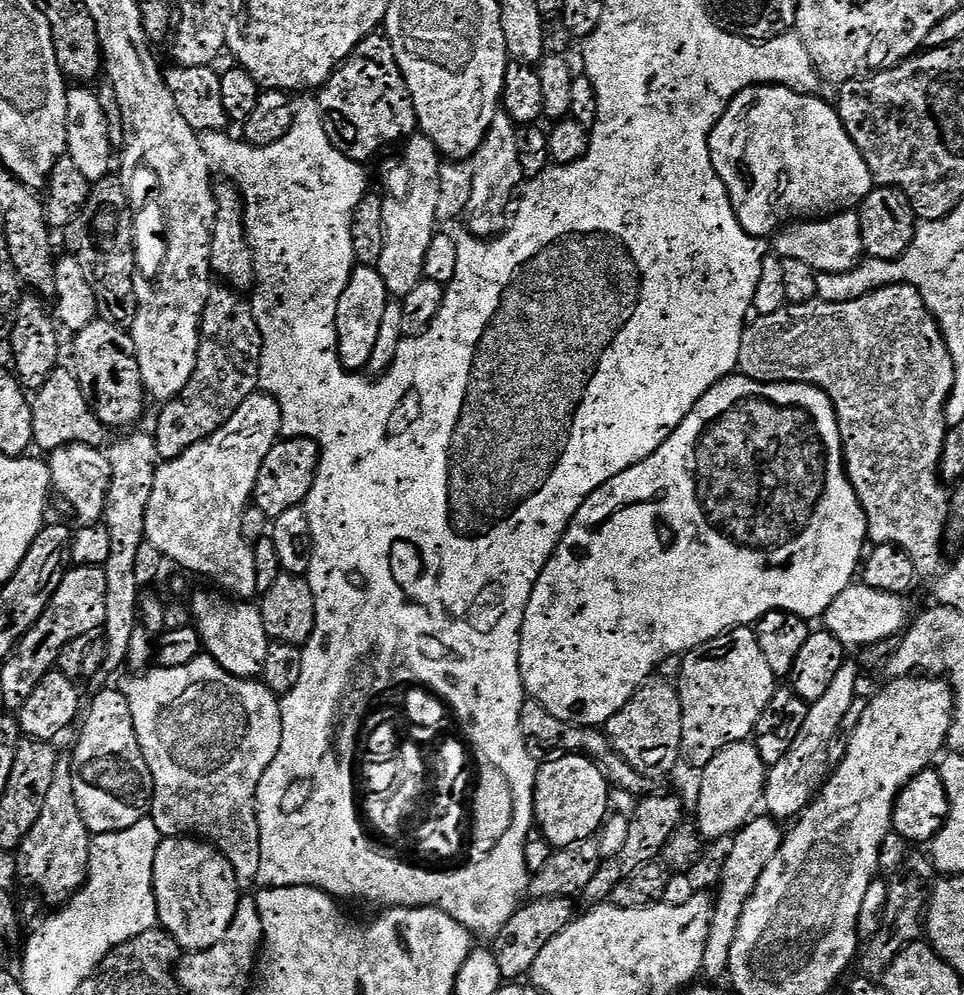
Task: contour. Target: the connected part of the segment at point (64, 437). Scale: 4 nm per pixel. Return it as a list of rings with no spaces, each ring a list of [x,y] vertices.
[[[57,366],[46,378],[45,384],[31,397],[30,403],[34,414],[32,443],[37,449],[40,447],[44,454],[51,454],[56,448],[68,447],[71,444],[84,444],[97,449],[103,445],[105,426],[96,417],[93,401],[81,377],[77,373],[76,376],[72,372],[67,372],[64,366]]]

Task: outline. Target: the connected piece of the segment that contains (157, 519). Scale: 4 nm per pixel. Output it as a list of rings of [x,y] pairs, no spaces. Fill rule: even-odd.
[[[257,390],[252,395],[247,396],[244,400],[239,401],[232,409],[232,416],[221,426],[217,432],[208,440],[198,442],[194,446],[190,446],[190,450],[186,450],[178,458],[173,460],[165,460],[159,465],[154,478],[153,493],[150,494],[150,500],[146,506],[145,514],[145,532],[146,540],[160,551],[164,558],[169,561],[177,560],[181,564],[181,569],[189,568],[192,572],[197,572],[200,576],[209,576],[214,583],[217,584],[217,589],[223,590],[229,597],[239,598],[241,601],[248,602],[253,599],[252,595],[258,592],[256,587],[256,553],[253,545],[243,535],[242,516],[243,512],[250,507],[252,500],[252,491],[256,485],[258,474],[262,470],[262,462],[266,458],[266,454],[270,454],[270,450],[281,439],[282,433],[280,430],[280,407],[273,396],[265,394],[263,391]]]

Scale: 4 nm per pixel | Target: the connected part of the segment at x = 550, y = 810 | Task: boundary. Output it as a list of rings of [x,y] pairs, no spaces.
[[[560,754],[541,763],[536,786],[532,789],[534,824],[556,848],[565,848],[579,840],[591,840],[608,816],[610,781],[590,758]]]

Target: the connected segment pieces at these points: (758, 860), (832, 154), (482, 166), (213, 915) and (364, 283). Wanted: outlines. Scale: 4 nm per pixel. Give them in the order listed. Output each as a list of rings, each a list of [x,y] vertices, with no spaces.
[[[764,814],[760,815],[749,819],[743,828],[735,833],[731,841],[731,843],[733,842],[732,848],[722,866],[720,888],[713,903],[710,938],[708,938],[702,966],[705,977],[718,978],[727,973],[730,950],[736,937],[737,924],[740,921],[742,910],[745,908],[745,903],[753,893],[762,870],[781,848],[784,837],[783,829],[773,818]]]
[[[758,84],[754,88],[747,88],[739,92],[728,103],[728,109],[722,114],[722,118],[718,118],[708,139],[708,145],[710,146],[710,162],[714,166],[718,178],[722,178],[722,182],[726,186],[734,214],[738,218],[742,230],[746,230],[751,236],[768,238],[789,222],[799,222],[809,218],[827,218],[835,216],[838,212],[847,212],[863,205],[864,199],[874,190],[870,170],[866,166],[858,146],[854,146],[850,134],[846,134],[846,126],[842,126],[842,118],[835,107],[827,100],[820,100],[817,96],[808,96],[804,92],[796,92],[793,88],[785,88],[783,84]]]
[[[497,111],[496,117],[490,122],[490,130],[482,146],[476,152],[472,169],[472,193],[466,213],[468,228],[472,231],[469,233],[473,237],[495,238],[505,231],[510,223],[510,213],[526,180],[524,164],[520,161],[520,140],[516,137],[516,131],[518,125],[515,121],[505,111]]]
[[[169,836],[161,839],[156,857],[154,858],[154,870],[152,871],[152,895],[156,897],[156,915],[158,917],[158,924],[163,931],[167,932],[169,936],[180,943],[181,949],[188,952],[201,952],[210,946],[214,946],[226,934],[226,930],[230,930],[230,922],[236,913],[238,902],[242,898],[242,889],[240,883],[236,881],[236,872],[230,866],[230,862],[220,853],[219,848],[212,847],[211,843],[205,842],[199,838],[190,836]]]
[[[363,264],[357,265],[336,307],[337,352],[348,371],[361,371],[367,367],[389,303],[388,288],[379,269],[374,266],[370,268]]]

